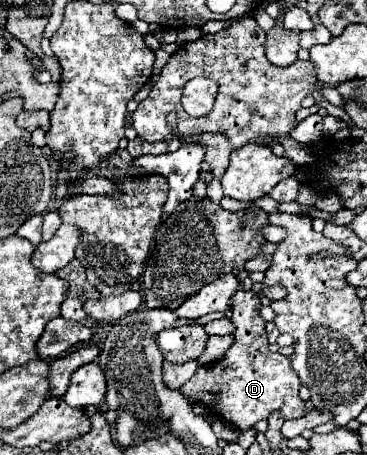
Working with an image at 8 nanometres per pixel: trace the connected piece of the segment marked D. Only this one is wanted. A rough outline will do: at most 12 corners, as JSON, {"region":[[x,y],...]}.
{"region":[[231,299],[235,341],[179,389],[237,429],[305,413],[291,361],[267,349],[261,301]]}

